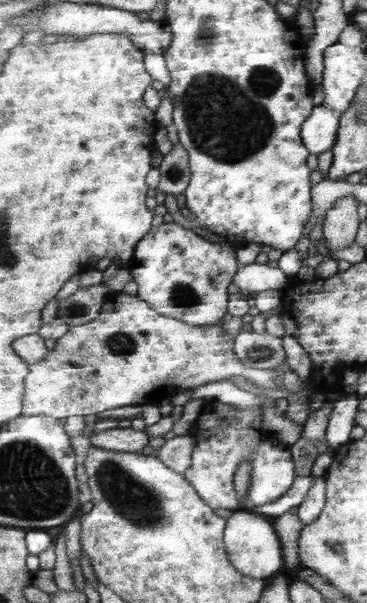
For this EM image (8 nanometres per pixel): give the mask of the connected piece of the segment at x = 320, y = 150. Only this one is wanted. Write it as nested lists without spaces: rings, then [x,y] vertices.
[[[325,104],[315,107],[310,119],[303,125],[305,144],[313,154],[323,154],[337,146],[344,114]]]

